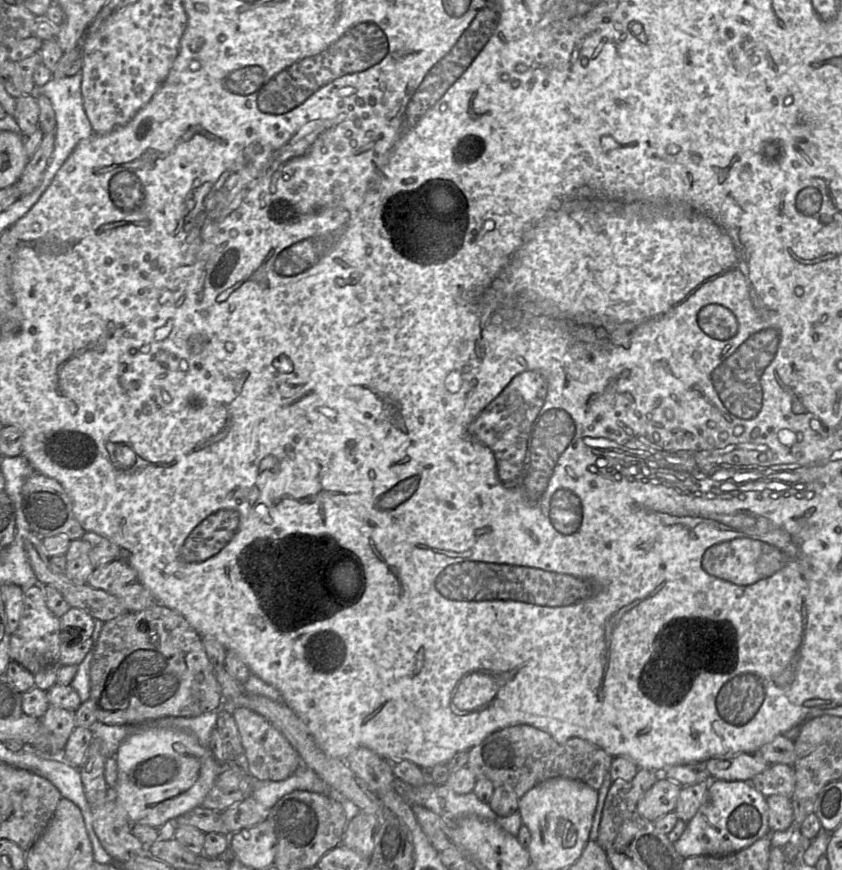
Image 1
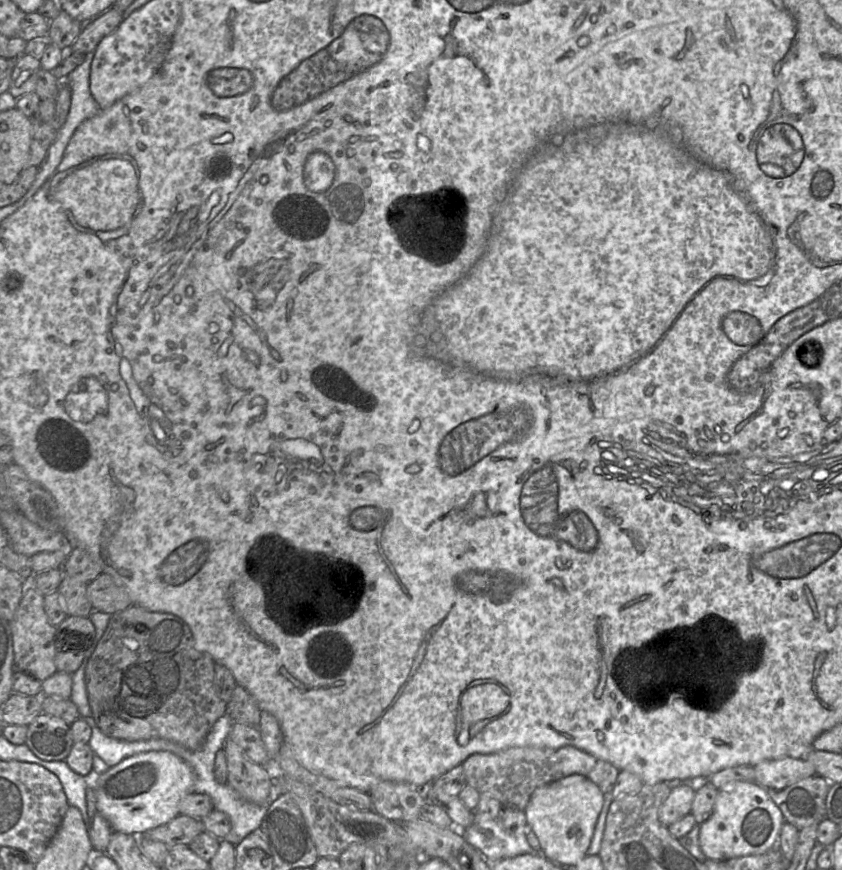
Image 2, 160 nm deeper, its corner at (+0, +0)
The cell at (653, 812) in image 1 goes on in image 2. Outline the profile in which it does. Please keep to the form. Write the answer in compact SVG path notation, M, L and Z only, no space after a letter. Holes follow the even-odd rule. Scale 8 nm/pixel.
M687 784L674 787L658 812L660 822L668 827L691 813L694 789Z

